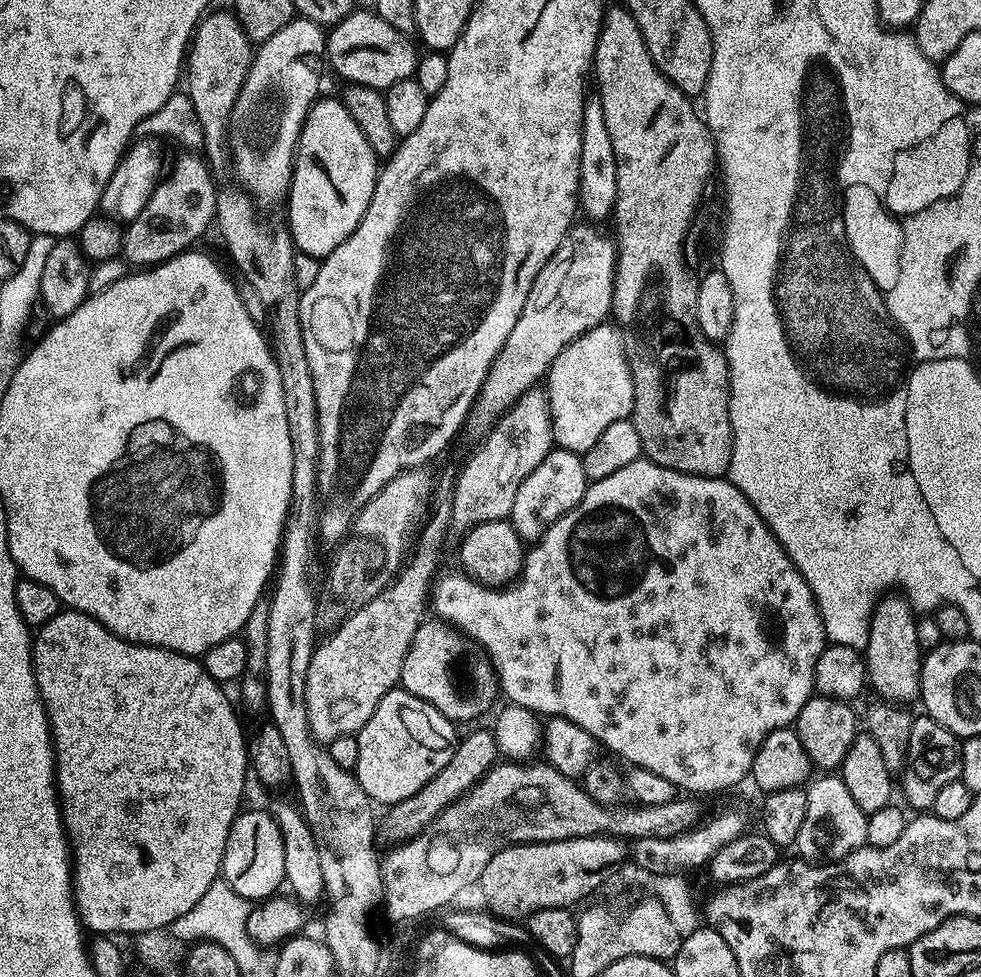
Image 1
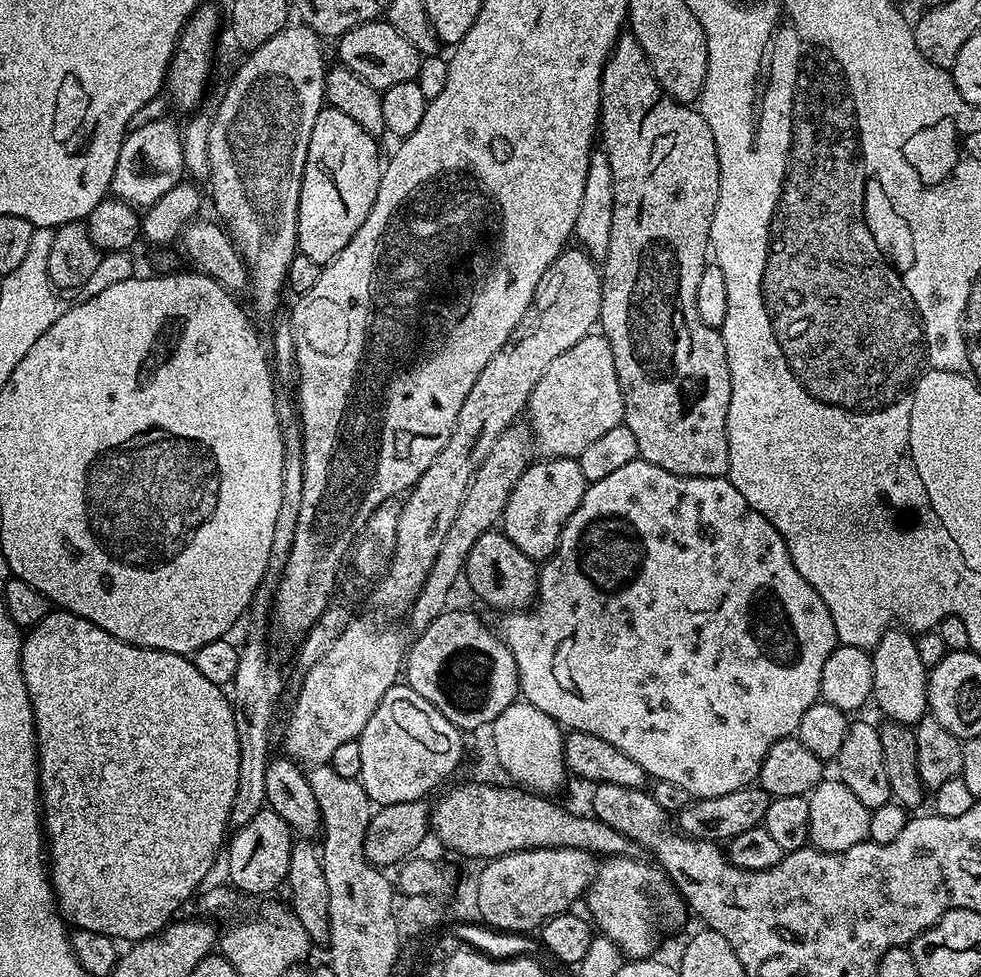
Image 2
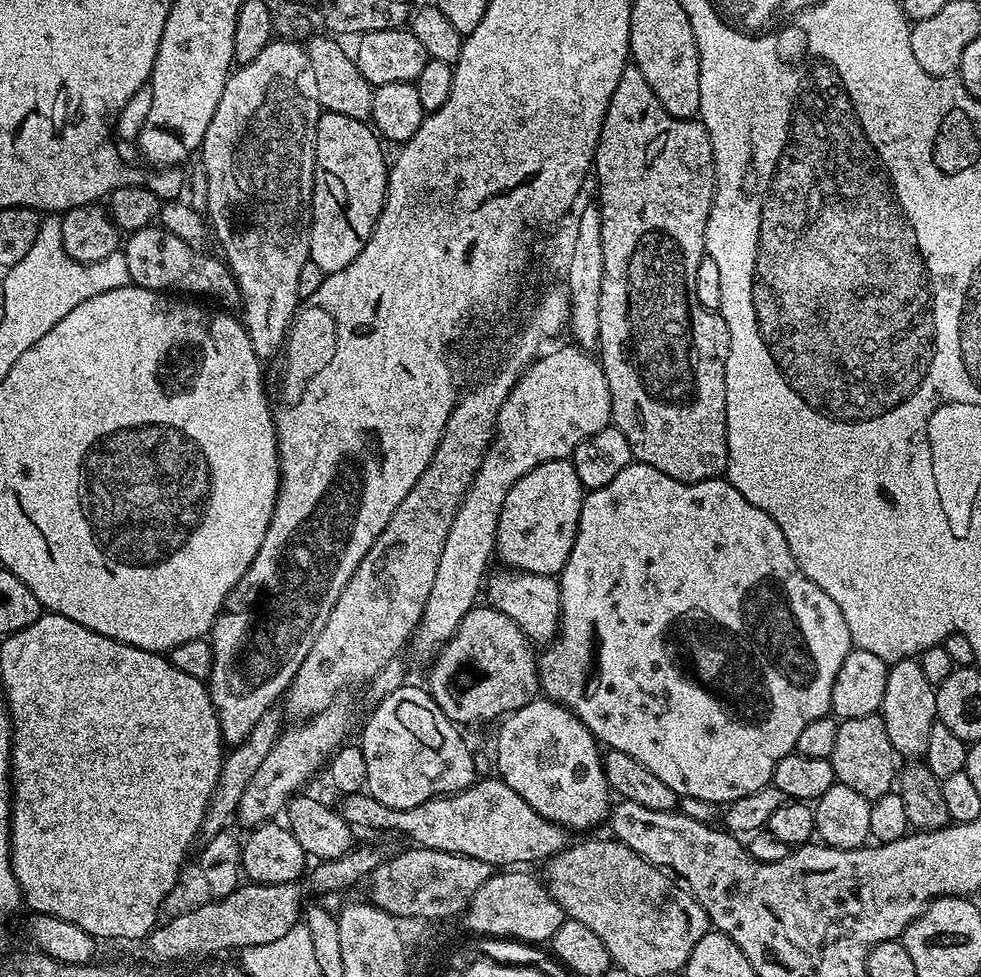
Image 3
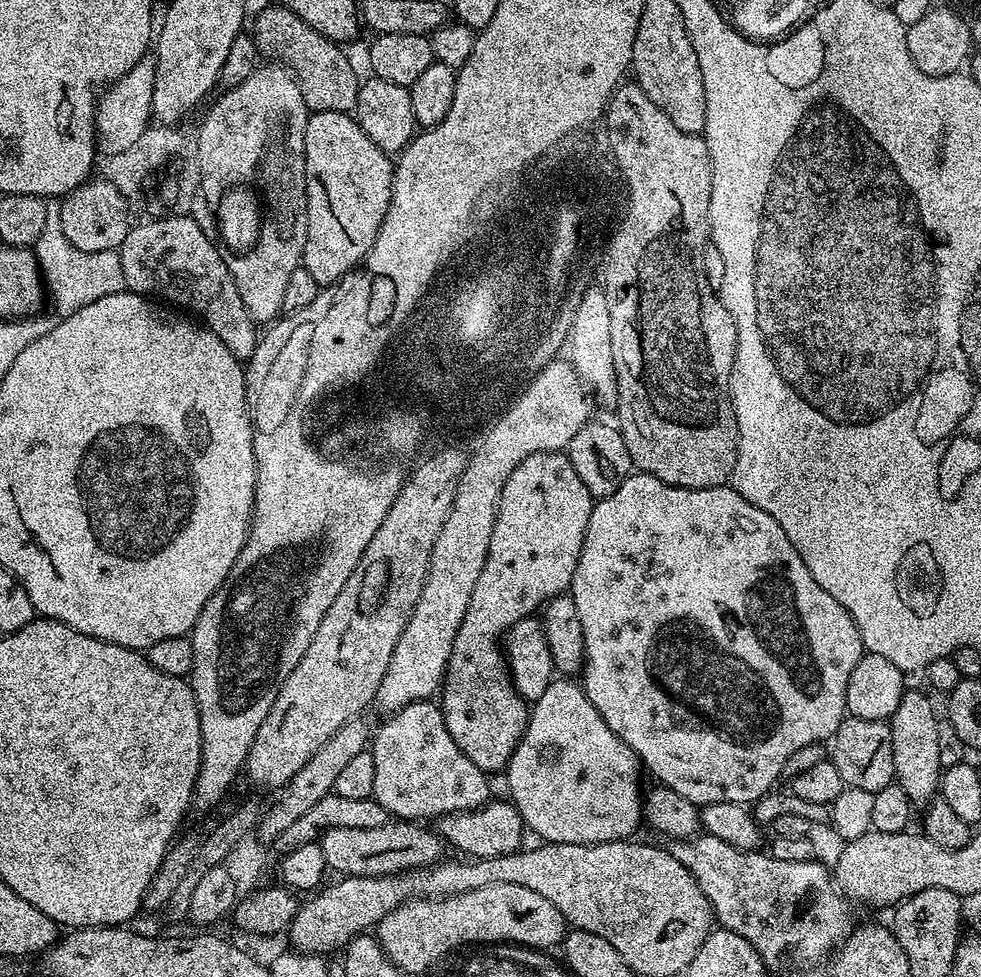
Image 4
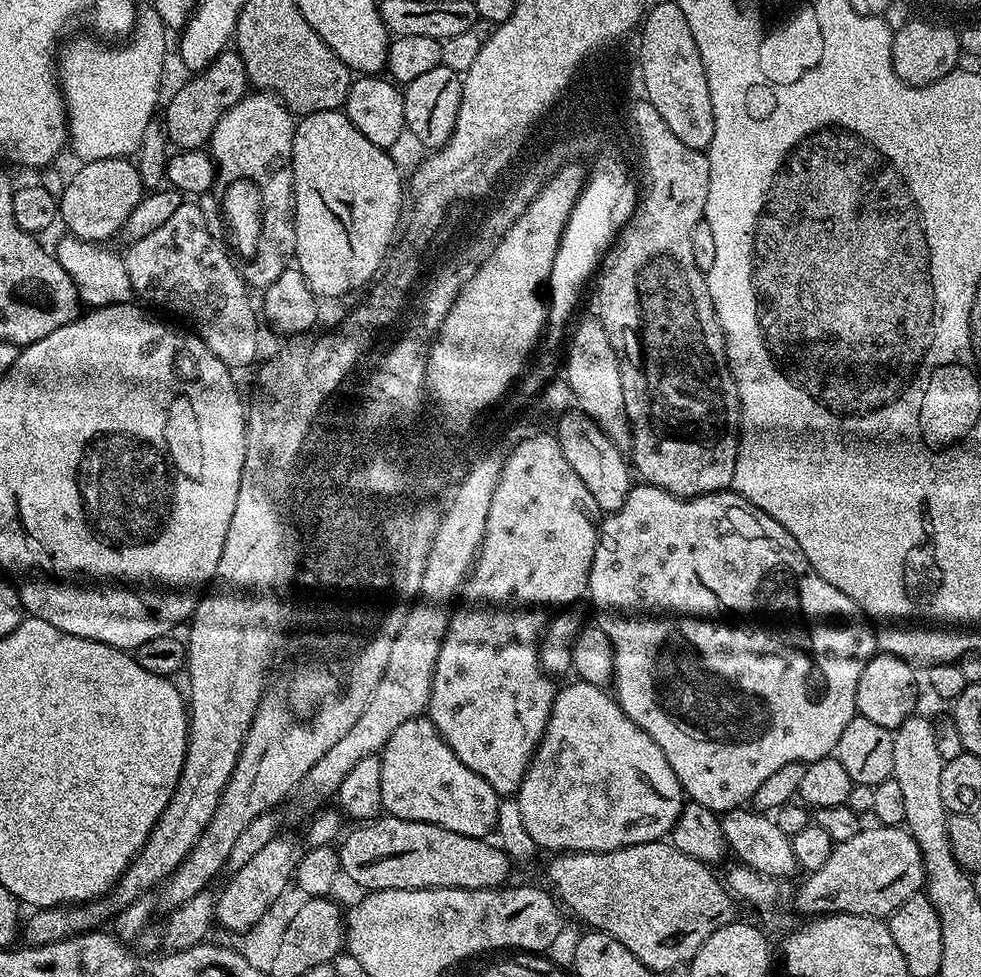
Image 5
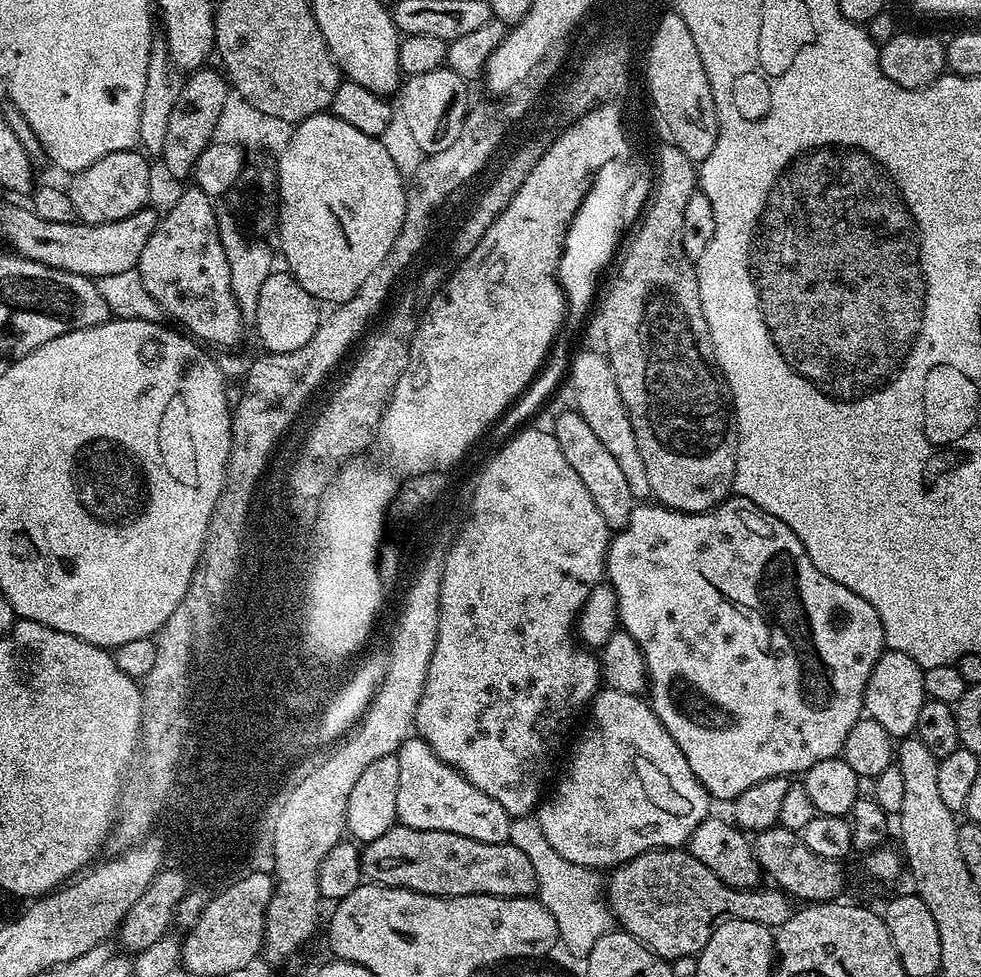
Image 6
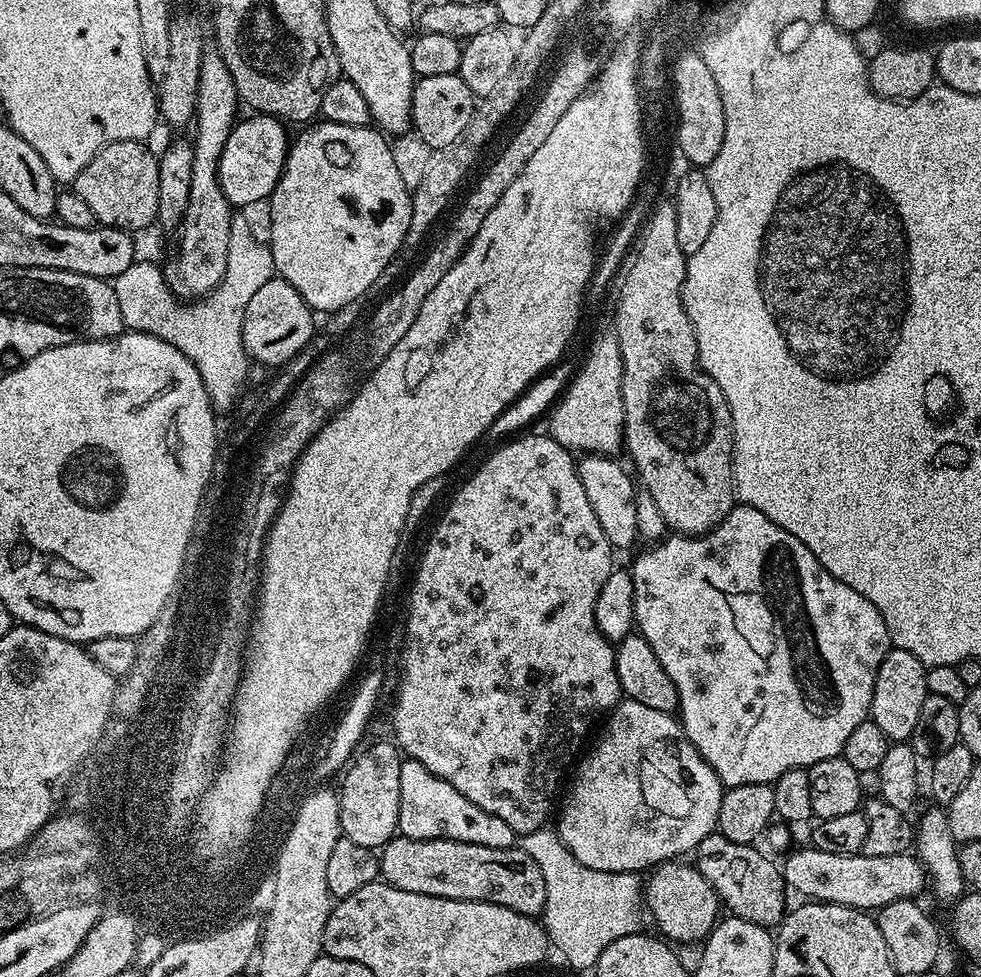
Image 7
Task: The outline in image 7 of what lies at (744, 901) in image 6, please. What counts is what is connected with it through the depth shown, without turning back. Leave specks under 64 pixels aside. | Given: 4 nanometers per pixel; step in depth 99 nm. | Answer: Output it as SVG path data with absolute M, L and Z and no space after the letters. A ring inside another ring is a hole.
M667 860L665 864L656 865L647 873L648 882L646 878L643 885L643 903L646 905L647 915L652 915L652 920L656 923L655 931L677 945L692 944L695 940L703 941L722 916L722 905L714 886L710 886L710 882L706 882L706 878L702 878L700 871L691 863L684 863L688 862ZM679 884L688 884L688 892L681 894L680 909L676 909L675 902L668 897L668 891Z

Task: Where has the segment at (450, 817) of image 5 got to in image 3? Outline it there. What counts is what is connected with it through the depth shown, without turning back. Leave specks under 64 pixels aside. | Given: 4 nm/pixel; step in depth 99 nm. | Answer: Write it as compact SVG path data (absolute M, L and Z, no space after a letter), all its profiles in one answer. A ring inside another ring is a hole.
M404 683L389 697L382 699L377 708L371 709L372 717L365 722L364 733L358 737L360 749L366 758L366 790L378 798L382 806L391 808L409 808L433 800L435 796L449 796L451 792L466 790L478 779L472 761L473 749L468 748L467 742L460 737L461 729L446 718L446 714L442 714L438 702L434 702L423 687L415 688L412 684Z

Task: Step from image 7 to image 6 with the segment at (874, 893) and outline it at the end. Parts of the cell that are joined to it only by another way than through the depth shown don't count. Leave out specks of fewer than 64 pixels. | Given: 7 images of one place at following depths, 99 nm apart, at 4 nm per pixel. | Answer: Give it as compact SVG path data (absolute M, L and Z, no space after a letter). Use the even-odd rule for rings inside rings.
M775 827L755 833L752 849L760 863L761 873L768 876L775 887L785 891L800 902L832 902L844 888L844 872L841 861L818 858L801 842L797 833L789 828Z

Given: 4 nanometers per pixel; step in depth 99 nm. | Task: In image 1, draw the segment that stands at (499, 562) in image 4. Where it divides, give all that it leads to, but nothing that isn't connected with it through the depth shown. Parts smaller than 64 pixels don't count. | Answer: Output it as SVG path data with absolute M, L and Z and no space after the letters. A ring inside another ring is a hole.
M559 446L553 447L542 462L539 462L538 466L527 475L518 489L518 494L515 495L510 522L521 540L525 542L539 540L540 535L559 516L574 510L574 506L582 502L589 483L581 453L571 452Z

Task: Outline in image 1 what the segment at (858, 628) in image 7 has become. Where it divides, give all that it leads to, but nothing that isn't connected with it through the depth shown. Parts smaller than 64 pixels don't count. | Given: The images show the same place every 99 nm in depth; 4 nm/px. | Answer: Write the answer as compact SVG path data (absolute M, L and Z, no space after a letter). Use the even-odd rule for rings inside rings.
M641 458L630 462L630 466L622 466L622 470L618 470L615 474L609 474L607 478L591 481L588 489L584 492L582 502L578 502L578 506L574 506L574 510L570 510L566 514L562 514L551 524L548 529L540 535L539 540L535 541L525 551L524 565L518 573L518 579L511 586L489 586L481 584L478 580L473 580L471 576L463 571L455 570L449 576L441 575L439 579L431 585L430 591L430 608L444 624L451 626L456 632L467 635L472 640L477 640L484 647L484 652L488 655L490 663L496 667L496 680L500 683L500 688L504 691L504 700L529 708L530 711L539 714L541 717L561 716L570 722L574 722L578 726L582 726L582 730L586 730L586 734L590 734L595 738L597 745L609 748L613 757L619 758L621 761L629 760L629 765L645 768L654 774L662 774L662 778L666 778L666 782L670 782L678 790L686 791L688 794L696 794L692 792L720 792L723 788L732 788L735 784L740 784L743 780L749 779L752 771L752 763L754 762L754 754L758 750L758 746L762 746L762 742L766 738L766 734L770 734L779 728L787 728L795 725L798 714L802 710L802 706L806 706L806 702L812 699L814 695L814 666L818 662L818 658L822 654L822 650L826 647L826 637L824 634L824 623L820 617L820 611L816 605L814 594L810 590L810 586L802 578L802 574L794 566L794 562L788 557L783 546L778 542L778 538L766 526L766 522L758 514L758 510L754 510L754 506L750 506L750 502L743 496L738 489L733 486L731 480L718 476L691 476L690 474L682 474L678 470L670 470L666 466L658 466L653 460Z

